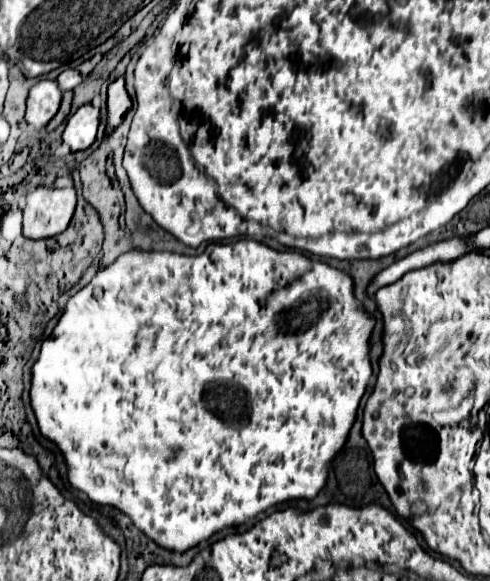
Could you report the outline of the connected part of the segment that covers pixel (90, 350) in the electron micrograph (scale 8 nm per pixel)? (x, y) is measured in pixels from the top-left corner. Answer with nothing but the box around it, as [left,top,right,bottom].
[30,238,374,552]

